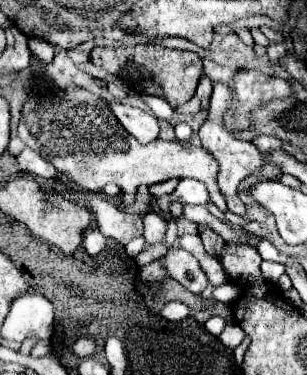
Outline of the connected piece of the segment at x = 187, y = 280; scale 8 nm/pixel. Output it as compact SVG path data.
M179 247L169 249L169 253L165 257L165 267L169 271L169 277L173 277L185 289L189 289L195 294L201 293L208 285L207 276L197 259Z

